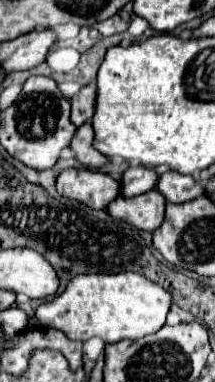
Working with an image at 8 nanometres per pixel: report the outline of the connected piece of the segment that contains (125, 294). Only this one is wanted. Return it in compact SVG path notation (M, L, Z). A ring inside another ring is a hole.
M80 274L68 282L62 294L40 304L34 318L44 328L62 330L70 340L86 342L98 336L106 344L114 344L124 338L136 340L156 332L164 326L170 304L172 296L158 284L146 280L142 274Z

